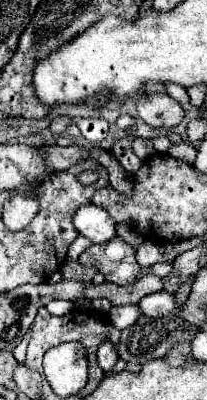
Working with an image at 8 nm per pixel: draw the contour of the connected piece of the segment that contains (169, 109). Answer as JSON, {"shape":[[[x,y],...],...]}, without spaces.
{"shape":[[[140,94],[136,108],[138,108],[138,116],[148,126],[154,126],[154,128],[172,130],[186,116],[182,106],[168,94]]]}

